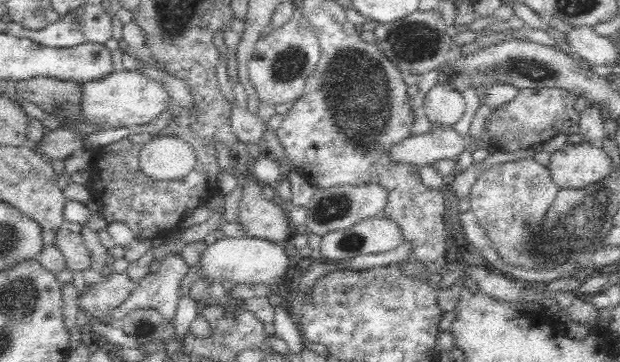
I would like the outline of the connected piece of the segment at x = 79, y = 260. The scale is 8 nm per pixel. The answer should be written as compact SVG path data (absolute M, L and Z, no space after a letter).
M65 226L58 229L52 239L56 243L56 247L62 251L65 266L71 272L77 273L91 269L92 255L90 255L90 249L80 234L76 234Z

